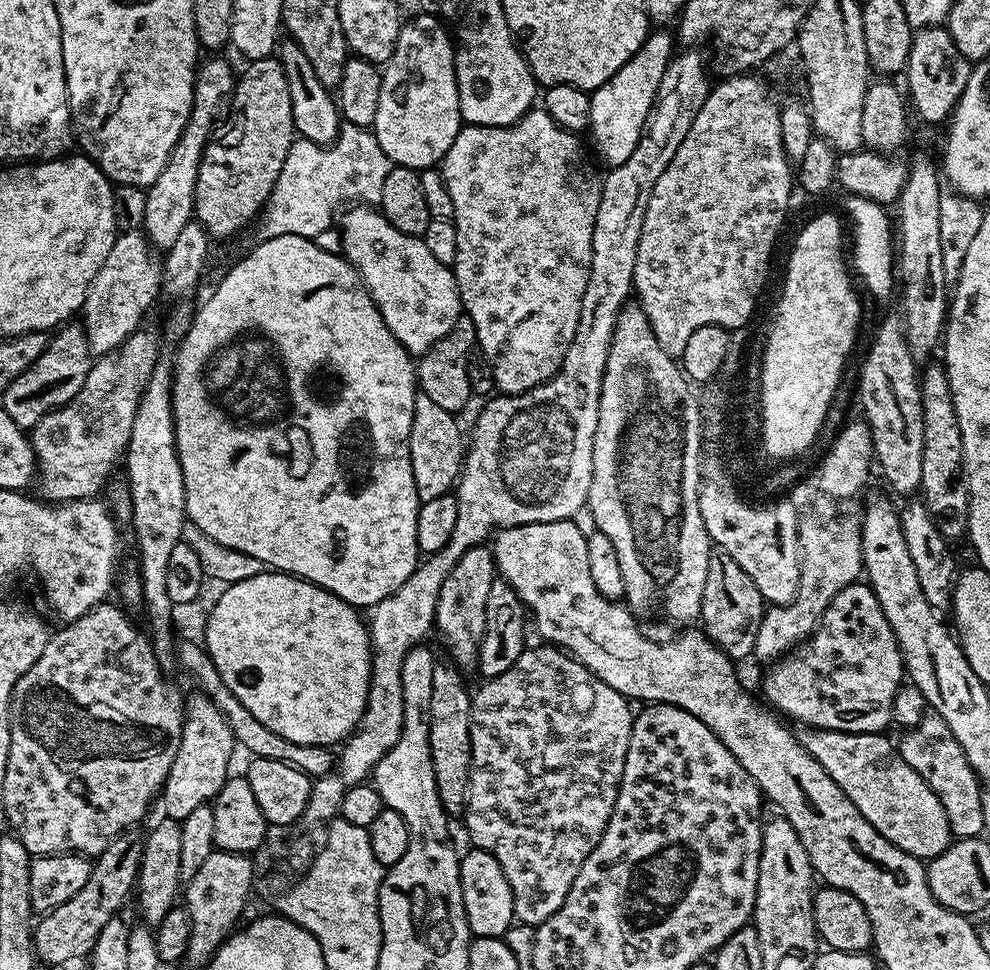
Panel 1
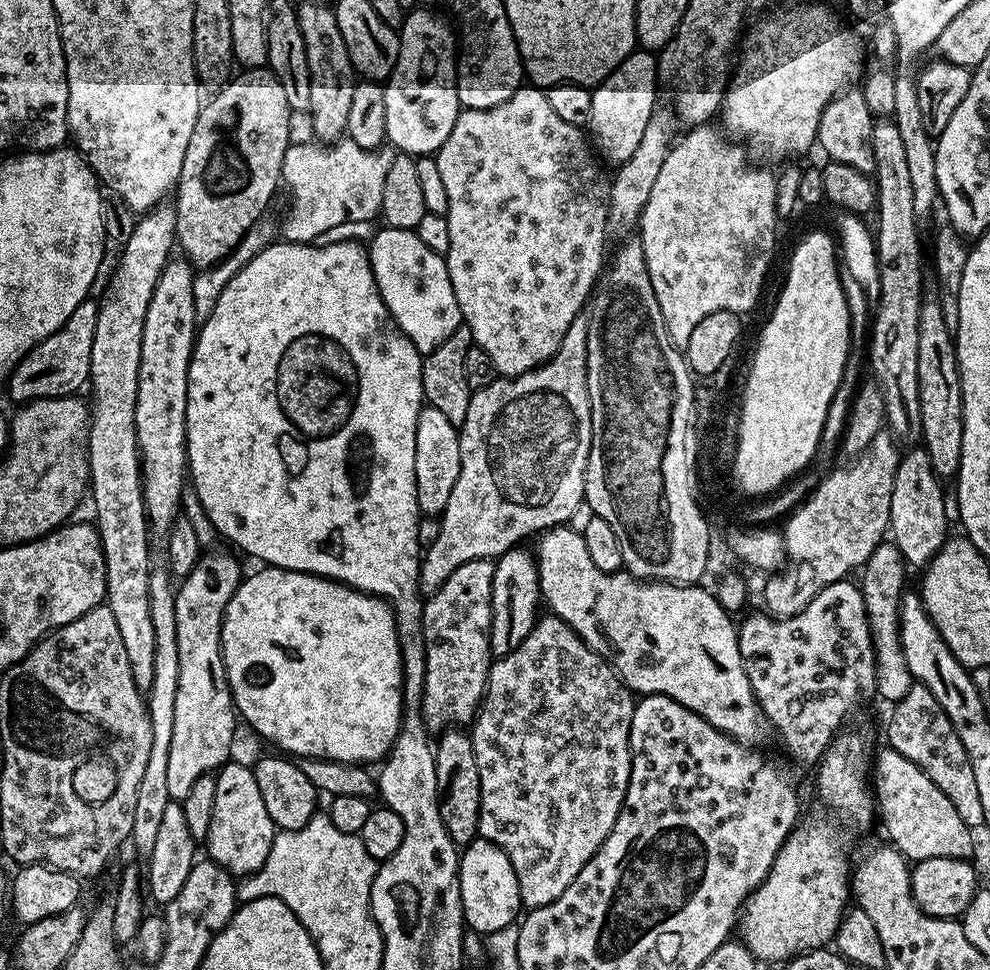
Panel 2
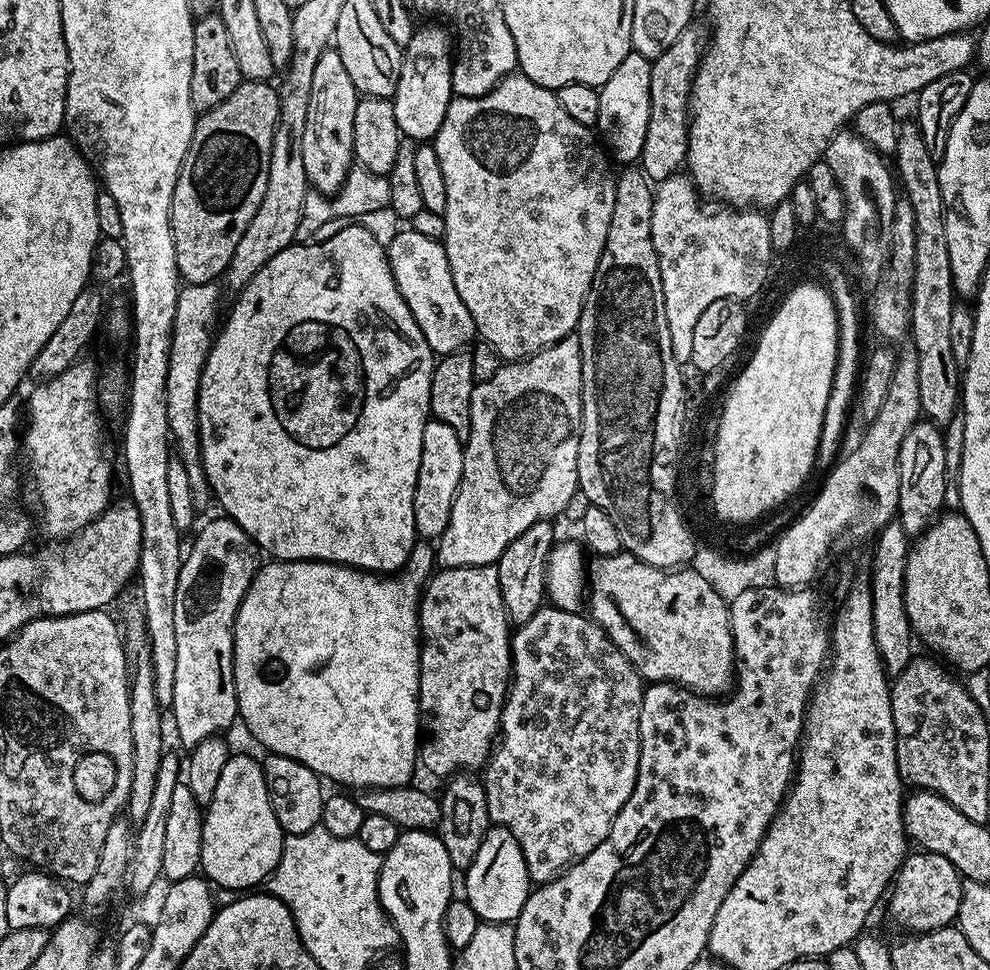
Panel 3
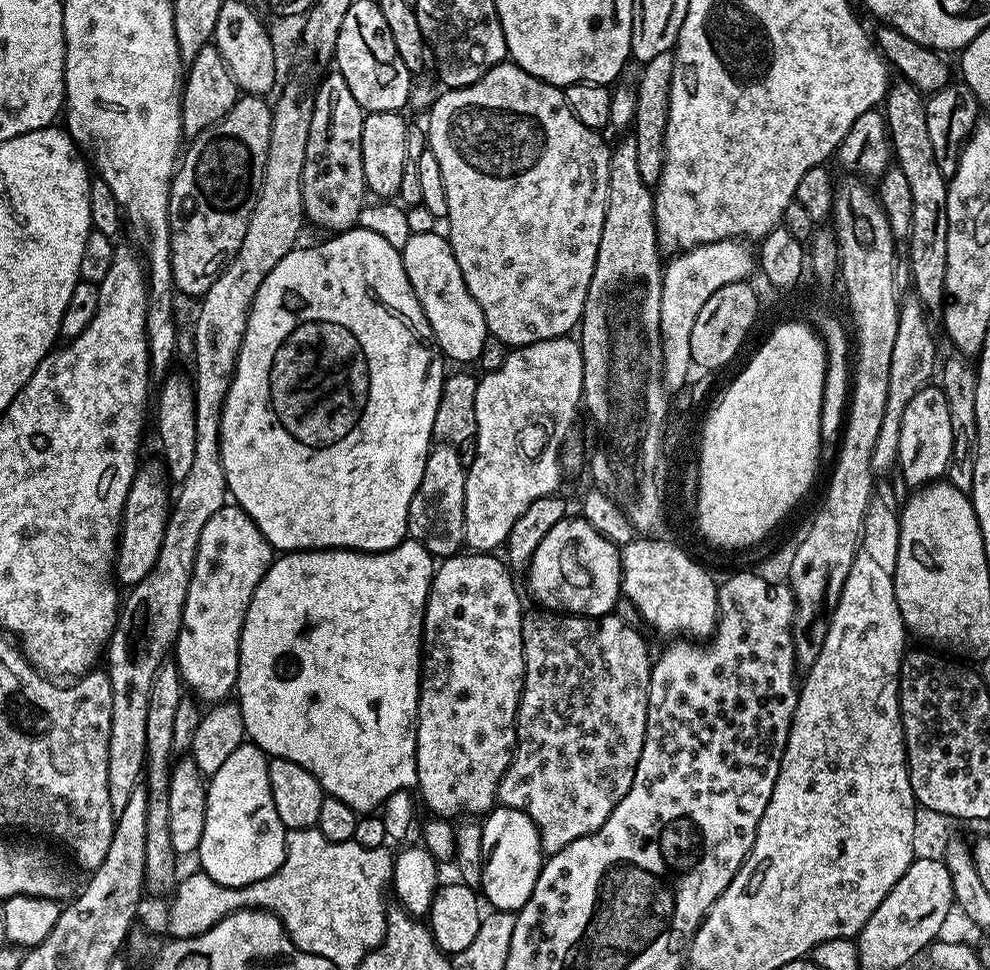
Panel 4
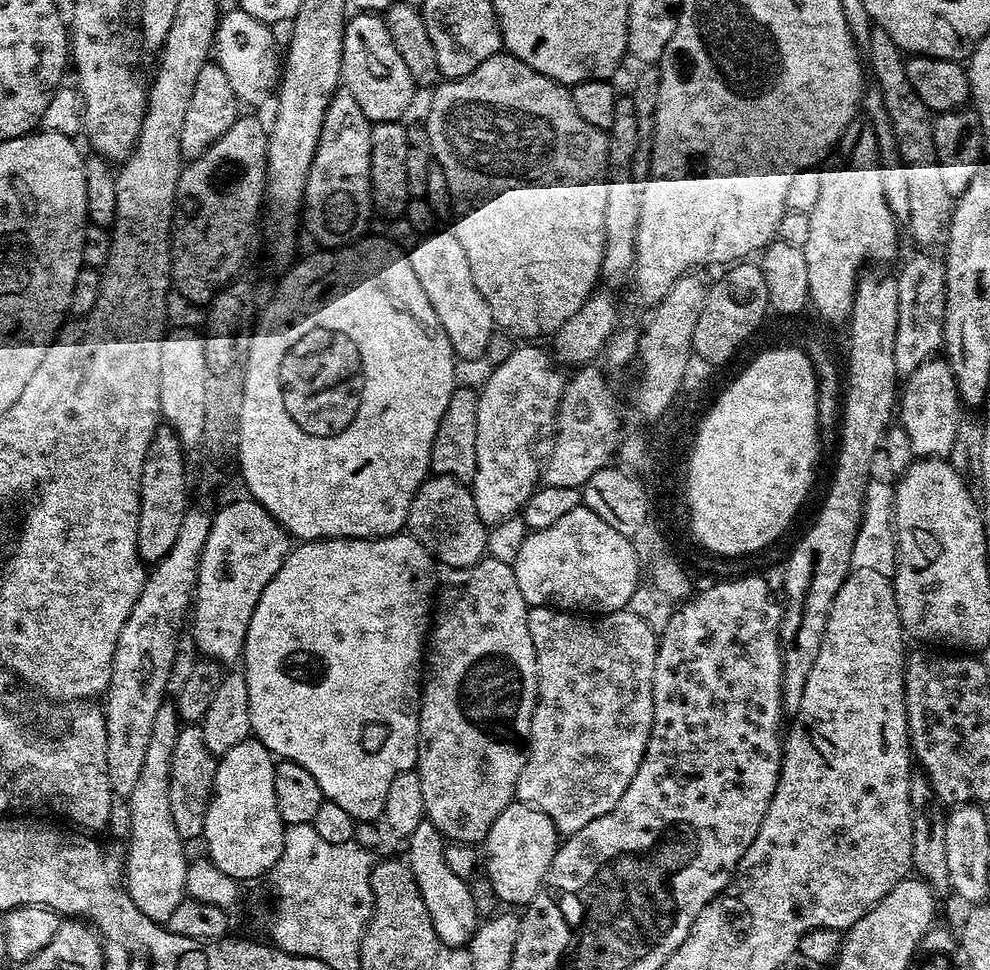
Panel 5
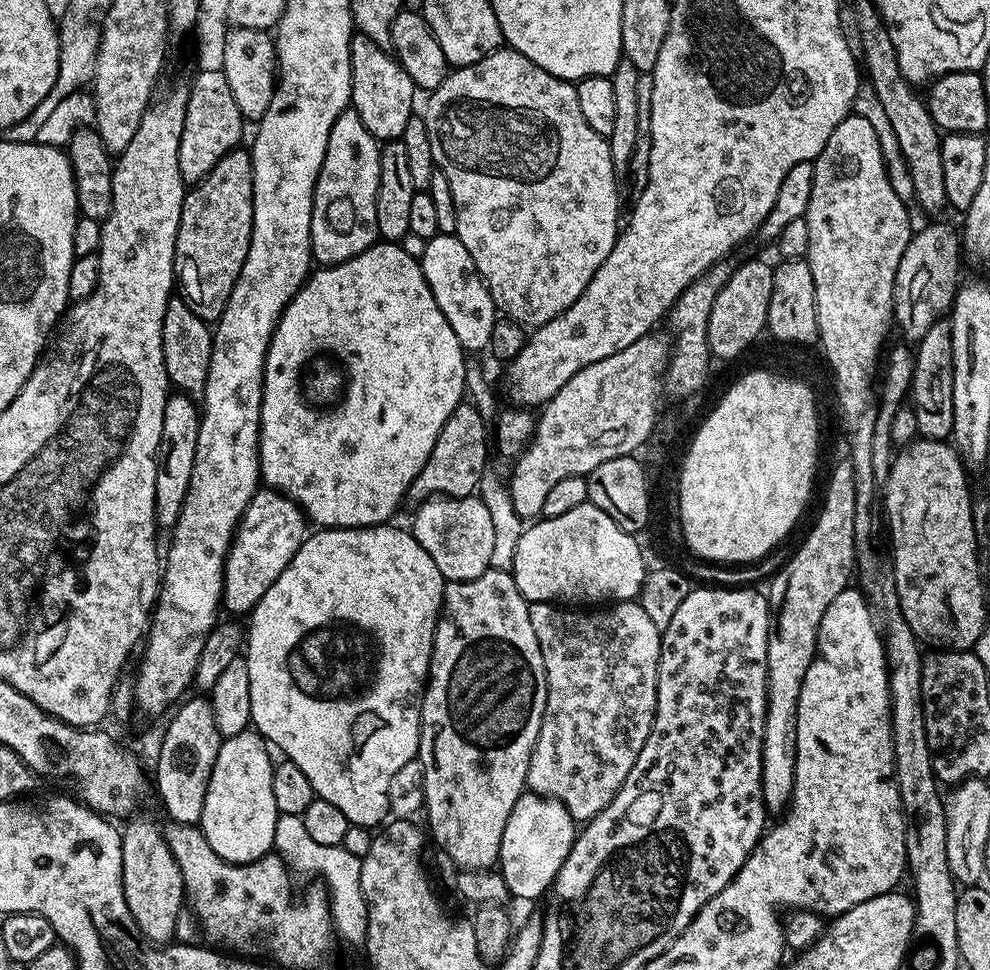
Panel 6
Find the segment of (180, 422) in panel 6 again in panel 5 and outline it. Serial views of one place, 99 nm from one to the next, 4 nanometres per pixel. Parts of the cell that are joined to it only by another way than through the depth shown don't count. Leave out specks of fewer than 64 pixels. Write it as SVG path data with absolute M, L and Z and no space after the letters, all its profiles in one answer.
M167 426L157 427L150 446L146 450L146 462L142 462L140 483L140 513L138 514L138 554L145 562L155 562L174 546L178 529L182 526L182 514L190 503L188 497L188 468L184 465L186 449Z

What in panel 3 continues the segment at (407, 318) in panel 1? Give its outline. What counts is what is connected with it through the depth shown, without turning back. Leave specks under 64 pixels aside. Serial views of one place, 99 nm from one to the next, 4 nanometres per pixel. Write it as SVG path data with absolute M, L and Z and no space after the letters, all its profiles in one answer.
M411 230L400 232L392 241L387 241L386 251L394 282L414 314L414 322L426 334L426 342L437 357L449 356L452 352L467 349L477 335L474 318L466 310L466 302L454 286L454 274L450 274L450 262L446 258L443 243L434 238L425 238Z

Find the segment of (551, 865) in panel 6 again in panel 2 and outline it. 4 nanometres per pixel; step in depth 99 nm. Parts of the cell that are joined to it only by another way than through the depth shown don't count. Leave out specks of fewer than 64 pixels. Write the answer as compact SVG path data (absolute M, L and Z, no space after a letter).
M472 841L459 853L460 857L460 897L464 907L464 922L471 931L487 934L510 926L517 919L516 911L522 905L518 894L518 874L510 866L510 858L494 842Z

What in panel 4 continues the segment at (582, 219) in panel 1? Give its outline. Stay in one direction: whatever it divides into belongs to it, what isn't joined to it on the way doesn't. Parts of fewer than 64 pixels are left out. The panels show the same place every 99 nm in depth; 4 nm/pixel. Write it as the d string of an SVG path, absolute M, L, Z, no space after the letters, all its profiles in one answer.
M511 62L495 64L486 70L486 74L482 74L482 78L478 78L478 82L470 86L441 91L427 109L426 115L426 148L434 154L434 158L438 158L438 167L442 170L442 186L446 186L448 245L454 250L454 258L458 258L458 270L462 270L462 278L466 278L466 286L470 294L474 294L474 302L482 306L491 339L501 340L512 348L521 348L555 336L569 335L584 316L590 278L594 278L594 262L598 258L598 242L602 238L602 222L606 218L612 157L610 144L600 137L603 135L597 129L582 126L582 122L574 118L563 91L557 85L542 82Z

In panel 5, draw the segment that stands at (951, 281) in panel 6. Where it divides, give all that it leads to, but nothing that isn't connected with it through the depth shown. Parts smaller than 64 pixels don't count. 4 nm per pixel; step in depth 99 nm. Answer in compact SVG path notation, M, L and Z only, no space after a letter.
M917 251L917 256L912 256L900 268L900 276L895 277L898 286L898 330L894 334L894 366L896 367L896 375L900 378L907 378L910 374L914 374L914 370L918 370L918 366L922 366L922 362L933 359L943 349L944 346L944 319L946 318L946 274L944 273L943 259L936 254L929 254L927 251Z

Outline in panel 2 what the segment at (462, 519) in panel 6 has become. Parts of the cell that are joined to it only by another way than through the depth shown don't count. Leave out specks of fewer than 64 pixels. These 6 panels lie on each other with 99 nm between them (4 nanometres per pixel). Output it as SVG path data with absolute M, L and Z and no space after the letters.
M430 406L421 408L418 414L416 431L416 449L414 450L414 482L416 483L416 501L425 517L439 517L450 502L454 482L458 482L460 469L460 433L457 425L445 418L441 412Z

